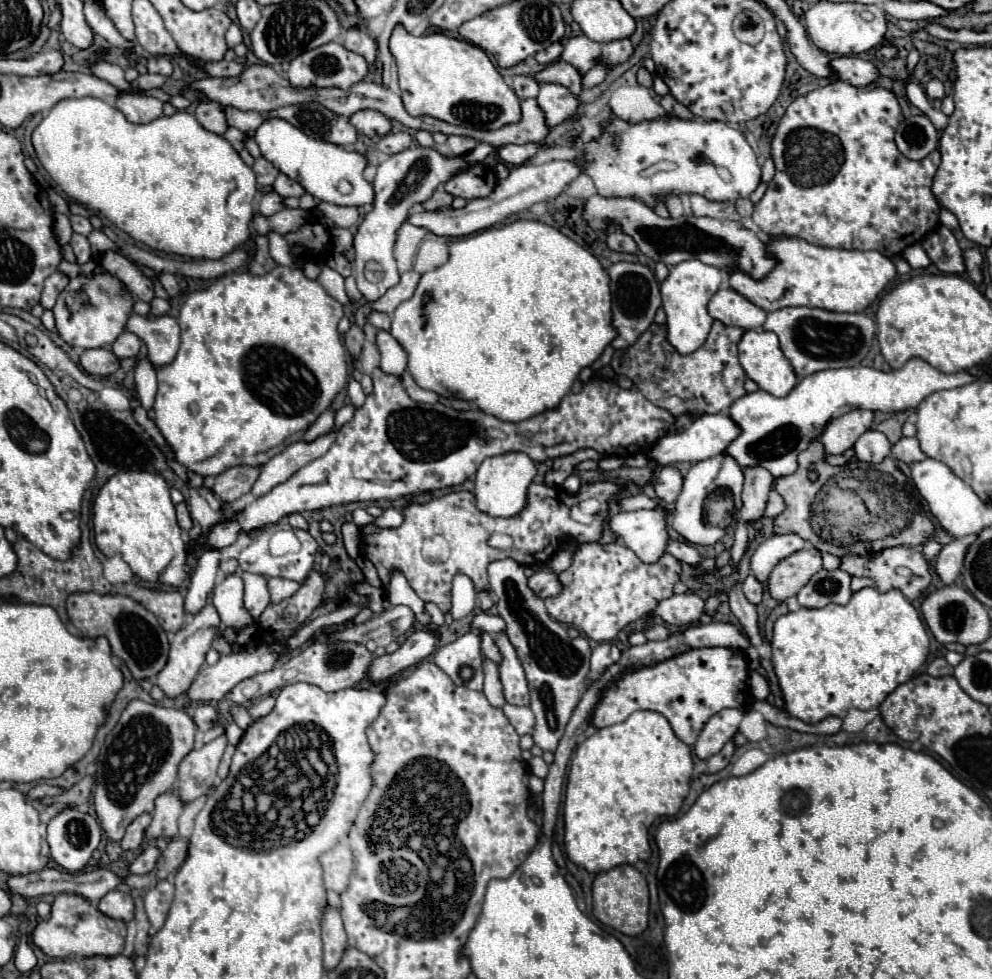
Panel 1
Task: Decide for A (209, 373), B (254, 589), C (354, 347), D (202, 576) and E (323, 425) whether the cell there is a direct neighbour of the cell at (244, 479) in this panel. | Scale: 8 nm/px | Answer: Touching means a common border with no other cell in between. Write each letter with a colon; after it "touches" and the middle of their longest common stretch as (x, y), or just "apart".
A: touches (236, 466)
B: apart
C: apart
D: apart
E: apart

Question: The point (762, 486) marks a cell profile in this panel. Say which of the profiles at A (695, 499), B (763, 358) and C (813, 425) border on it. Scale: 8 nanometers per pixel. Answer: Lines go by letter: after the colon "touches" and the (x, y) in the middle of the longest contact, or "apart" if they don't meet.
A: touches (742, 486)
B: apart
C: touches (763, 468)

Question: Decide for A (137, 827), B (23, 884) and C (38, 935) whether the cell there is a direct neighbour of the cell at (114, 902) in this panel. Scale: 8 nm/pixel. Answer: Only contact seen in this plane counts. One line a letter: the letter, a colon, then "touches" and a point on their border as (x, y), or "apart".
A: apart
B: touches (105, 894)
C: touches (110, 916)

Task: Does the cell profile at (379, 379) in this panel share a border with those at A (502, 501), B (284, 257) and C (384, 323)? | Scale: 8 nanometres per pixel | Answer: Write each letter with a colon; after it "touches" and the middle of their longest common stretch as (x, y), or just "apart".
A: touches (502, 454)
B: apart
C: apart

